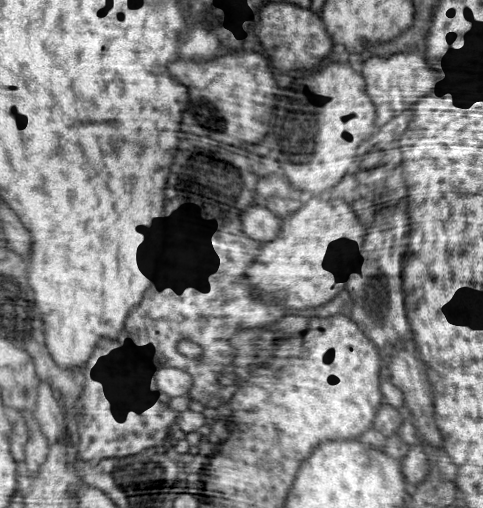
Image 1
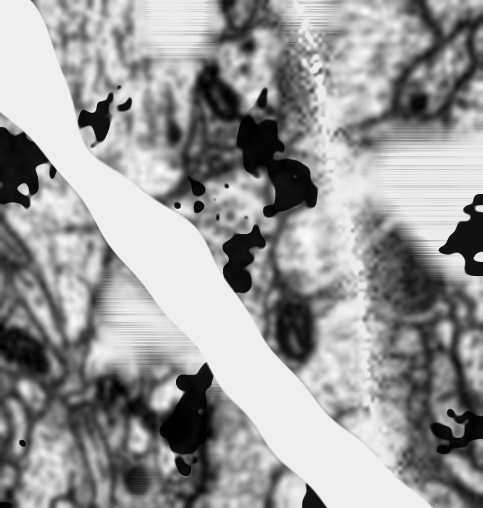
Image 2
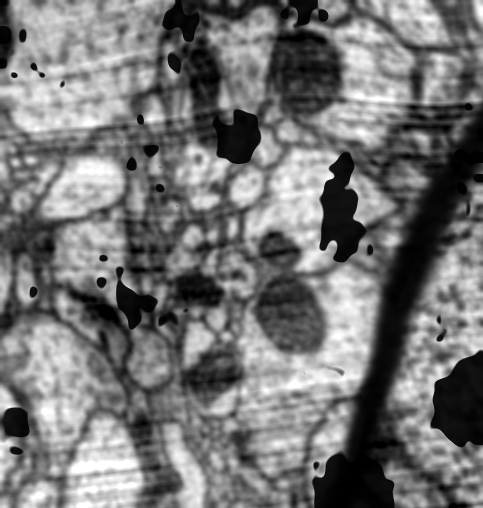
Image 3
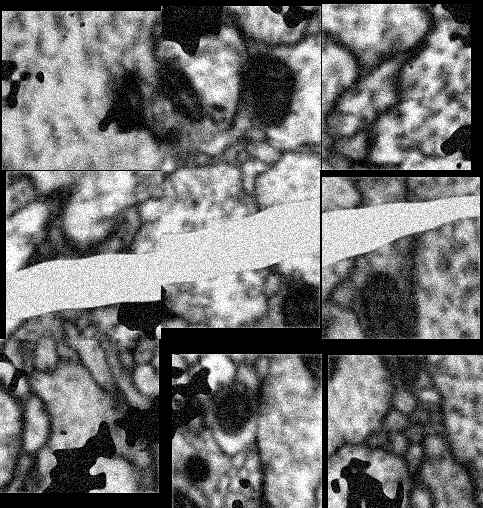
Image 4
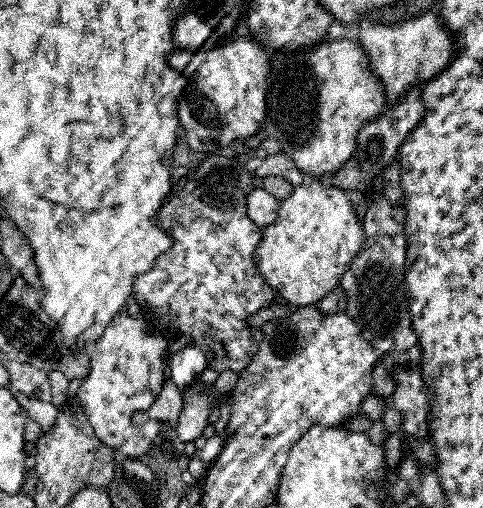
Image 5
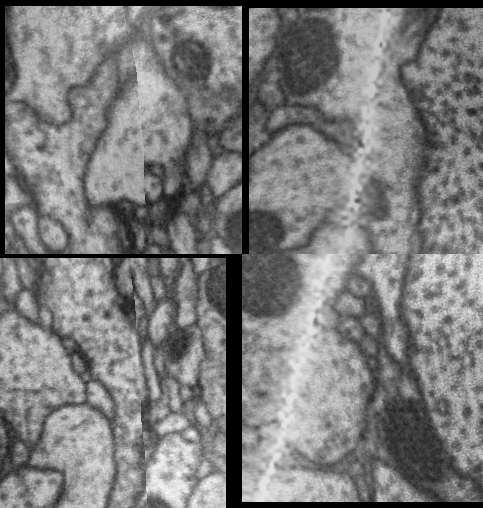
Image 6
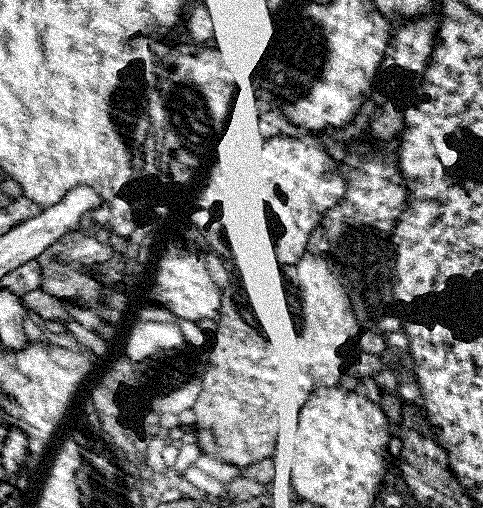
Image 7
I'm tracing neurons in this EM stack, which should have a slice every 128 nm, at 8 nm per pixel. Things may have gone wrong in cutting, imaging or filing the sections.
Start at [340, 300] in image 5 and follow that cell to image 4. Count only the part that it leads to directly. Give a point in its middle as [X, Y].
[342, 298]

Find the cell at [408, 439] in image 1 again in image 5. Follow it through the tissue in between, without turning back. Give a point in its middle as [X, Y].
[393, 420]

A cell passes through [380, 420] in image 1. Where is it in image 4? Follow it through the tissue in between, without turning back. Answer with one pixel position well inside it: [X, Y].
[397, 421]

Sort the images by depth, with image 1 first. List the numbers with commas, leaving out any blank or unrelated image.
1, 5, 2, 4, 7, 3, 6

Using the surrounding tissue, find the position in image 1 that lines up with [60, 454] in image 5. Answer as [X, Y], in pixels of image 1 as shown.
[43, 471]

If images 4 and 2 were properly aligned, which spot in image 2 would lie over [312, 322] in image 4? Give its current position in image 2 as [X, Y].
[299, 327]

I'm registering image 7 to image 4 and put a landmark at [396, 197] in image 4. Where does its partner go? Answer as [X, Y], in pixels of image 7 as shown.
[391, 192]

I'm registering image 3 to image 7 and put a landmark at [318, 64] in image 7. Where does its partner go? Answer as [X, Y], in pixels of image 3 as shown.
[328, 89]

